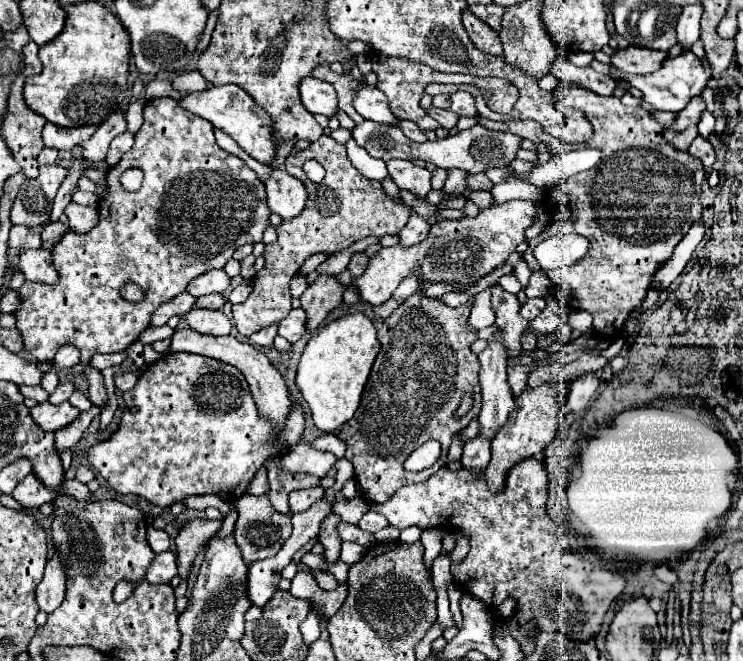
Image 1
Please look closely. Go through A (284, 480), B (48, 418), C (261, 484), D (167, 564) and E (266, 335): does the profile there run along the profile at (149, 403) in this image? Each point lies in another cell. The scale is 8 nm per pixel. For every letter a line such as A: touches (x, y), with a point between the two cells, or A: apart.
A: touches (269, 456)
B: apart
C: touches (252, 479)
D: apart
E: apart

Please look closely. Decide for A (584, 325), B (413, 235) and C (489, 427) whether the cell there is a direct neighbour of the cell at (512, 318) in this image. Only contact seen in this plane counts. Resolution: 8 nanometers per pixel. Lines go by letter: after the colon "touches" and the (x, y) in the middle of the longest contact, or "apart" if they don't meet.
A: apart
B: apart
C: touches (503, 345)

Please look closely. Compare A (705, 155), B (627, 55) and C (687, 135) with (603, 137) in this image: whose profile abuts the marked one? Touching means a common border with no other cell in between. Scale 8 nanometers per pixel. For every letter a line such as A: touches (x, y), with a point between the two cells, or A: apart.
A: touches (698, 159)
B: apart
C: touches (671, 143)

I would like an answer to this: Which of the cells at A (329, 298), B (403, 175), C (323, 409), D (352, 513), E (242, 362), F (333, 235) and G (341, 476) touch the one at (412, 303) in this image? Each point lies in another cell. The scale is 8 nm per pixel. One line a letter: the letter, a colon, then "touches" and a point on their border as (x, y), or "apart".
A: apart
B: apart
C: touches (365, 383)
D: touches (365, 499)
E: apart
F: apart
G: touches (351, 464)

